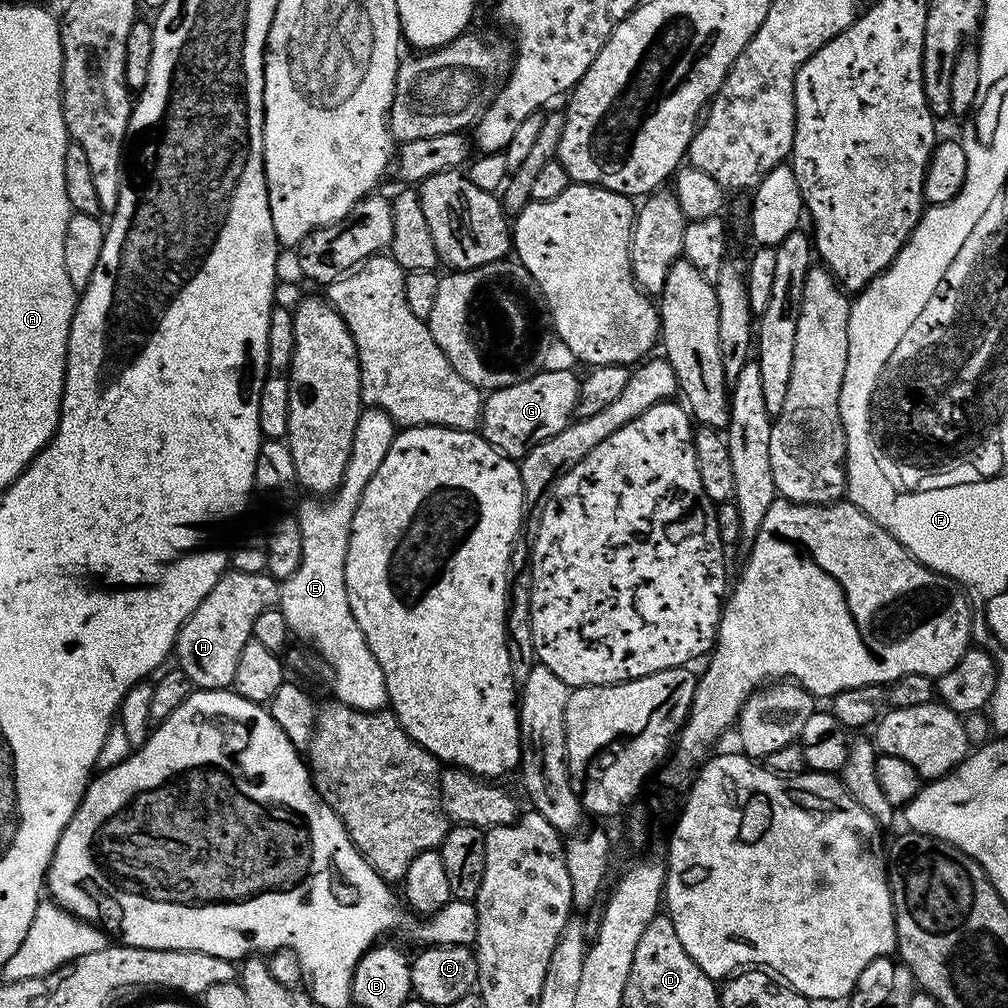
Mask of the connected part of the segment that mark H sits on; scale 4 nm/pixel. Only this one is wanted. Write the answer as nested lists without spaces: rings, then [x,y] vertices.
[[[225,570],[214,582],[214,590],[198,602],[194,614],[176,635],[174,660],[179,668],[192,679],[200,690],[231,689],[234,670],[242,655],[242,646],[252,639],[254,618],[268,608],[275,608],[280,602],[280,584],[267,571],[246,574],[235,570]]]

